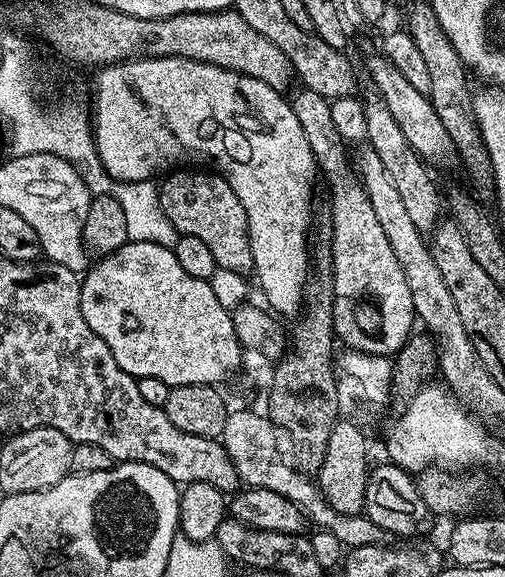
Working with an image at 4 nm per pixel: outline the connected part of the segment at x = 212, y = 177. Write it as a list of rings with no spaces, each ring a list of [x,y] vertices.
[[[214,170],[206,171],[172,171],[166,177],[168,180],[158,185],[161,210],[180,236],[193,235],[201,238],[209,246],[218,267],[250,273],[253,269],[253,250],[249,248],[245,206],[241,206],[241,198],[237,198],[233,186],[229,186],[226,178]]]

